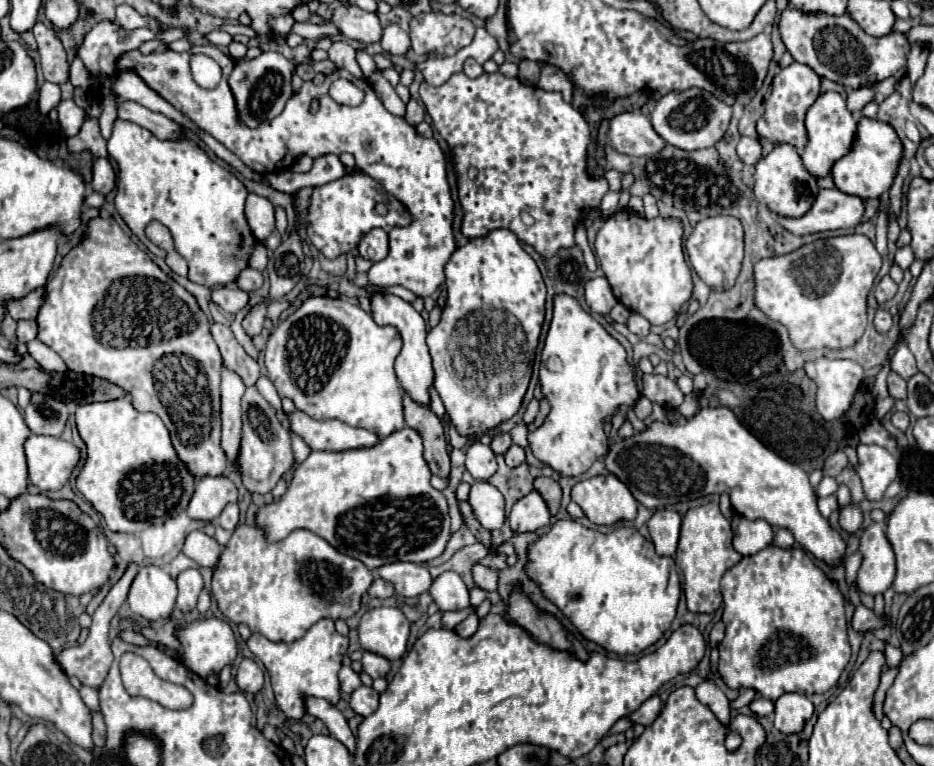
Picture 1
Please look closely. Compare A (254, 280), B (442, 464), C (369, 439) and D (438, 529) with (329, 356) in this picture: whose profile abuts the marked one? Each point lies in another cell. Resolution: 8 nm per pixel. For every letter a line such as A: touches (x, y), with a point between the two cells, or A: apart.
A: apart
B: touches (402, 409)
C: touches (338, 420)
D: touches (392, 432)

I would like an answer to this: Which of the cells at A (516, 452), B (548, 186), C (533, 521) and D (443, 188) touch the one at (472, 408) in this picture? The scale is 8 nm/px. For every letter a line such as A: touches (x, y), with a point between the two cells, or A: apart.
A: apart
B: touches (500, 228)
C: apart
D: touches (446, 264)

